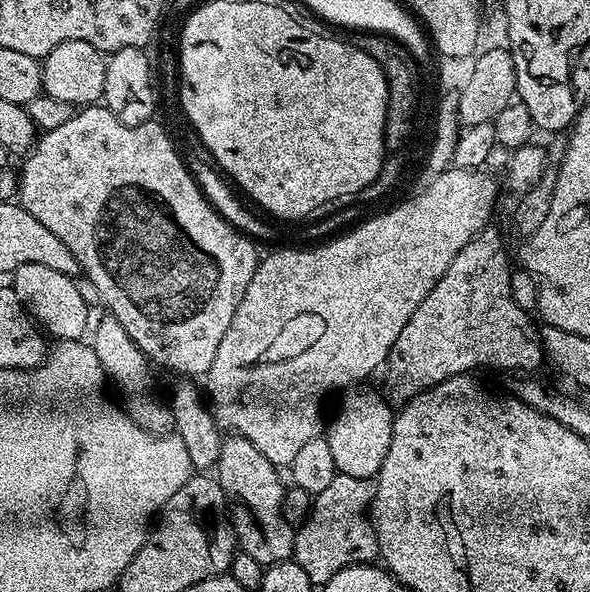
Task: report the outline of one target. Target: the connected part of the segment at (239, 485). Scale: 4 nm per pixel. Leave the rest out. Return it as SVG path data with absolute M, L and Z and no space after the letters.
M230 434L223 439L216 465L216 479L223 492L227 494L238 492L239 502L254 511L254 516L258 519L259 524L258 532L266 544L258 544L255 548L251 547L249 554L263 566L291 559L294 554L295 529L284 518L281 499L270 493L279 491L278 472L279 469L275 464L268 458L264 458L264 454L260 454L260 450L256 450L256 446L252 446L244 437Z

